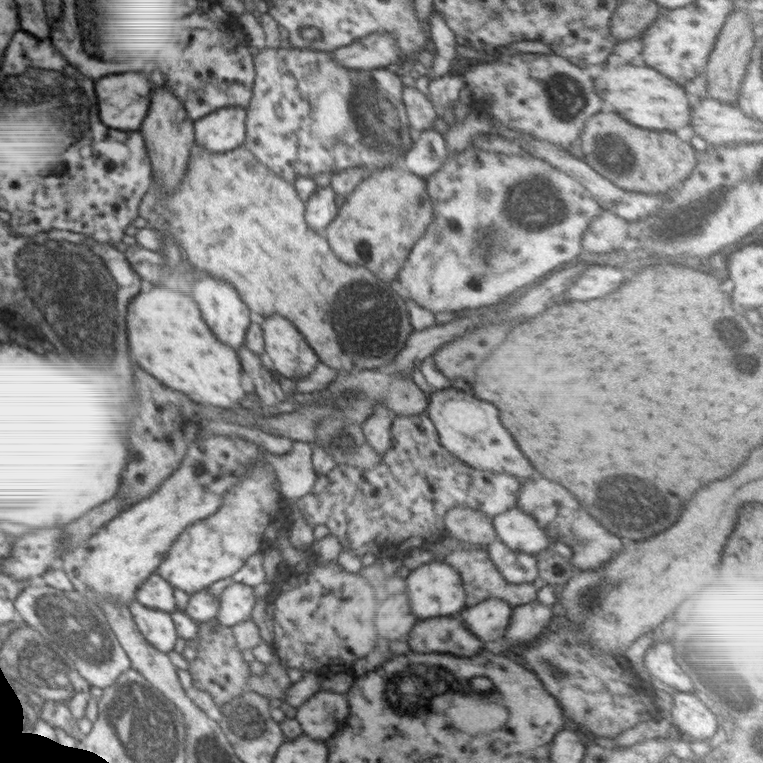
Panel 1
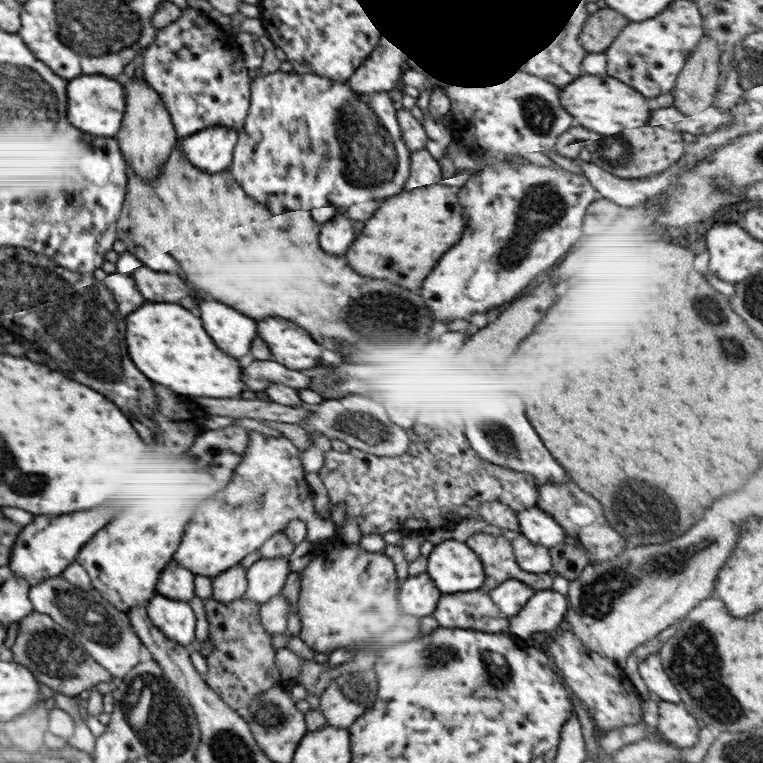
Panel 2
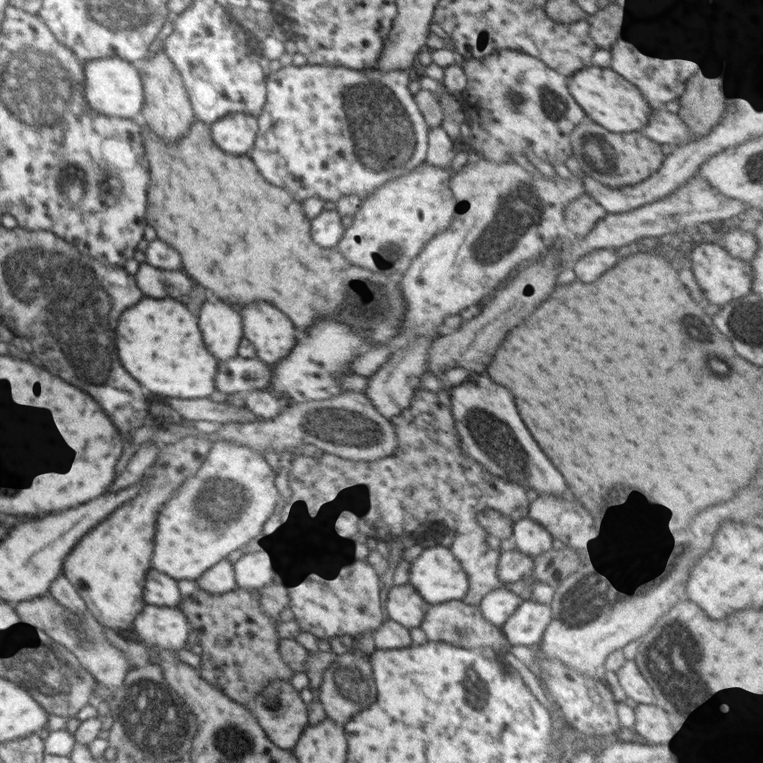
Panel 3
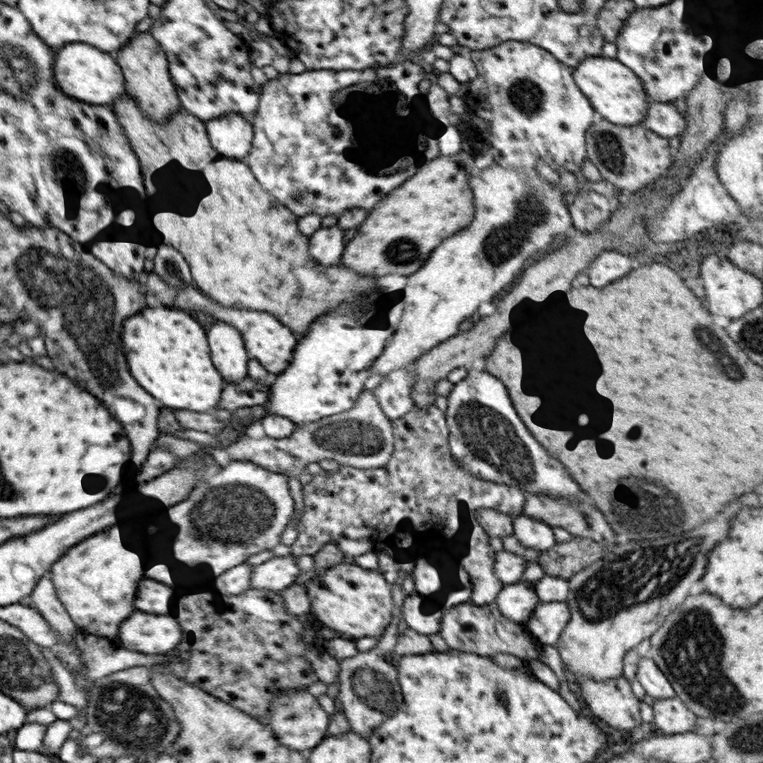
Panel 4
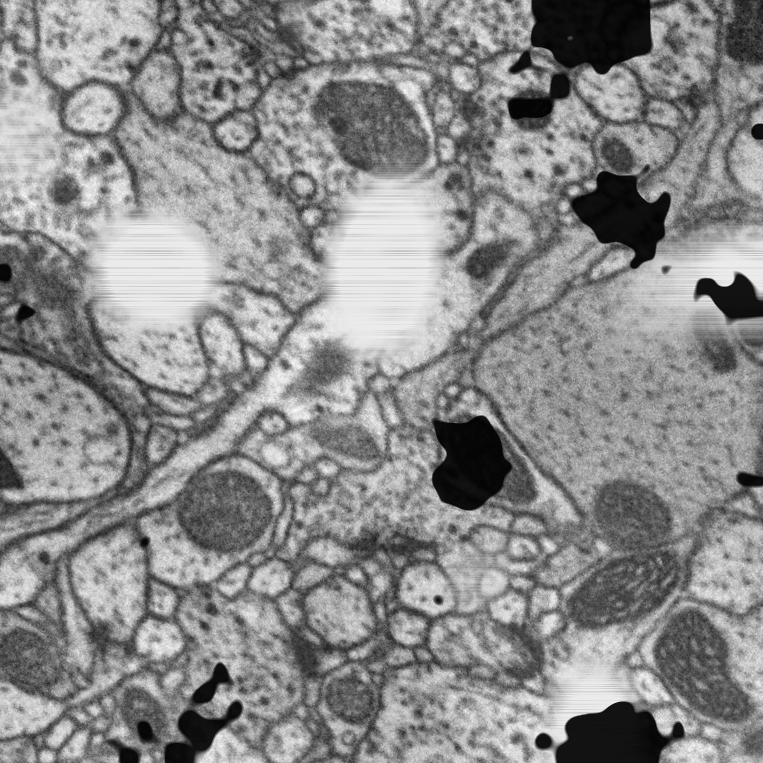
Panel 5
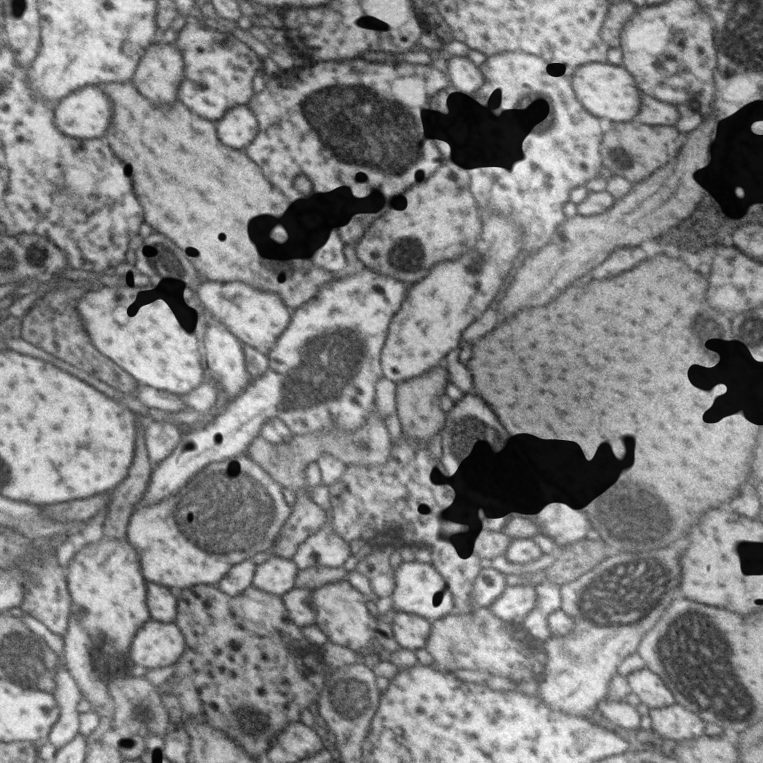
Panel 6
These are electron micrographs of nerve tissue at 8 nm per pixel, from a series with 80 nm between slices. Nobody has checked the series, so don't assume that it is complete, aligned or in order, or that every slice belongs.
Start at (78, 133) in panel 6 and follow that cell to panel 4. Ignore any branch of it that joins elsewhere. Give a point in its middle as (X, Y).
(81, 72)

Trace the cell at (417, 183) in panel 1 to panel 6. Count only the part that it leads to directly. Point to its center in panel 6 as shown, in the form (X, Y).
(438, 221)

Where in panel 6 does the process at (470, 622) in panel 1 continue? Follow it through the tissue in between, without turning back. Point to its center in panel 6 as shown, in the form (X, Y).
(518, 601)

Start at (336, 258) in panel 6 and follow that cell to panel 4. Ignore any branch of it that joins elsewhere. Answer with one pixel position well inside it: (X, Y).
(326, 245)

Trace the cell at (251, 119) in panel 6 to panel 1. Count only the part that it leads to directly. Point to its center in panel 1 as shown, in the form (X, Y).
(224, 129)

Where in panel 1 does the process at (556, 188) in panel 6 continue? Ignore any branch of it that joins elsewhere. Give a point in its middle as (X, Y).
(539, 94)

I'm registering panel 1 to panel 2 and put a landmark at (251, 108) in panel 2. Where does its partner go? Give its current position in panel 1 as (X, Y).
(256, 84)

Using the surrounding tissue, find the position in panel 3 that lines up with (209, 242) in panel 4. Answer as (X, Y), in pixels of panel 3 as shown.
(207, 232)

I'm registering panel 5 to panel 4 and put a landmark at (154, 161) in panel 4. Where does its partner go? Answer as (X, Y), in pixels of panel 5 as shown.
(153, 169)

